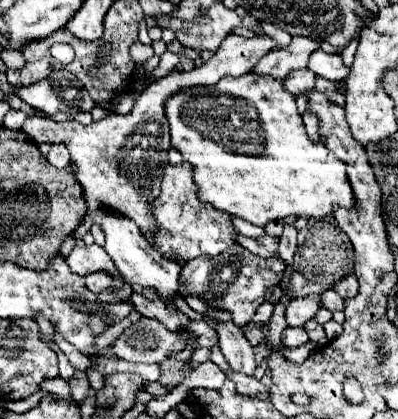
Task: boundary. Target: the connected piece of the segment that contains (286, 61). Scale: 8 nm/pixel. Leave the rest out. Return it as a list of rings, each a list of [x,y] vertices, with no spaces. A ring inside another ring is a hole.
[[[292,36],[292,42],[288,46],[276,48],[270,54],[266,54],[266,58],[262,58],[262,62],[258,62],[254,72],[266,74],[272,78],[286,78],[286,72],[306,68],[310,54],[318,48],[320,48],[318,38]]]

